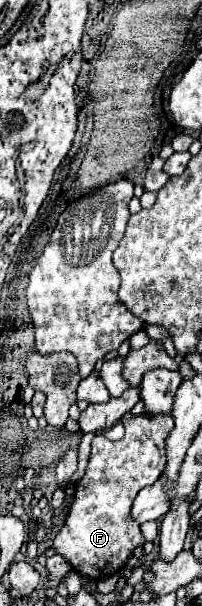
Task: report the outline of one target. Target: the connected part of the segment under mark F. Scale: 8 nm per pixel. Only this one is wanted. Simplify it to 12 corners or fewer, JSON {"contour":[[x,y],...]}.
{"contour":[[170,415],[96,435],[54,537],[82,577],[120,571],[146,541],[136,493],[166,467]]}

